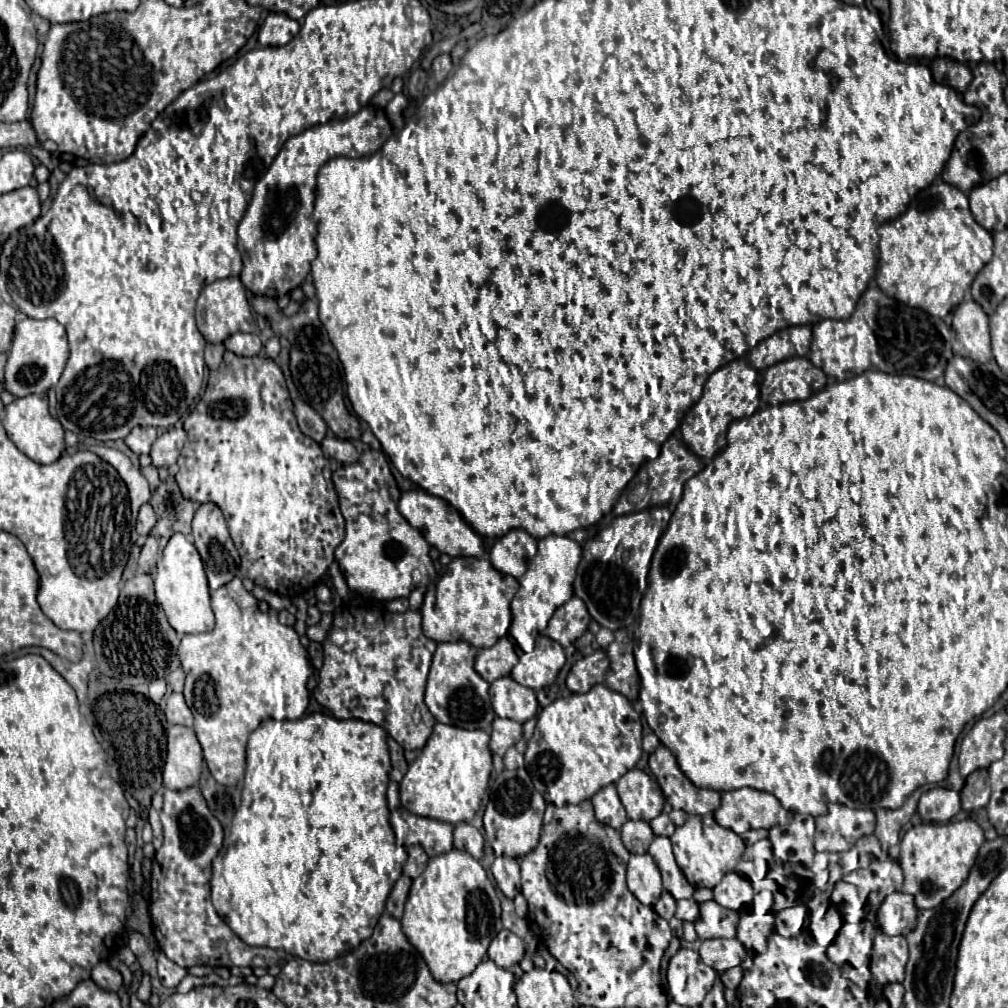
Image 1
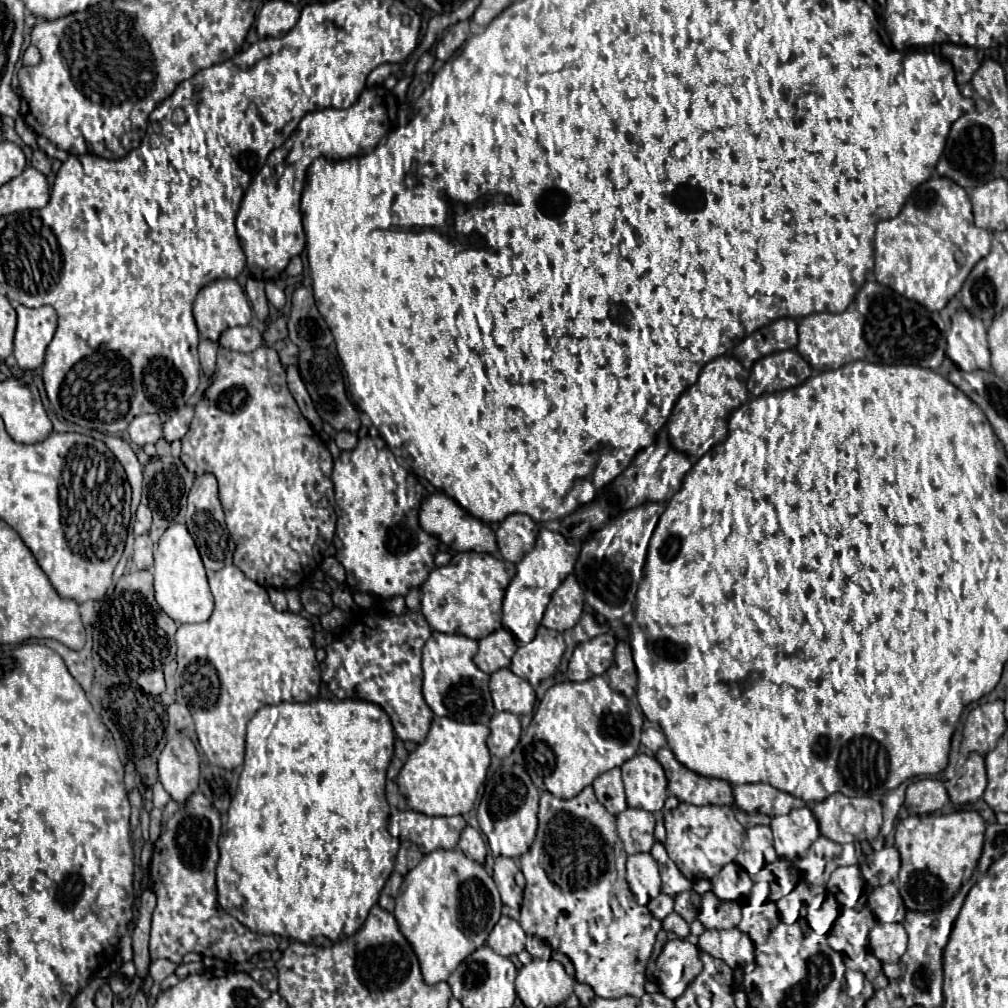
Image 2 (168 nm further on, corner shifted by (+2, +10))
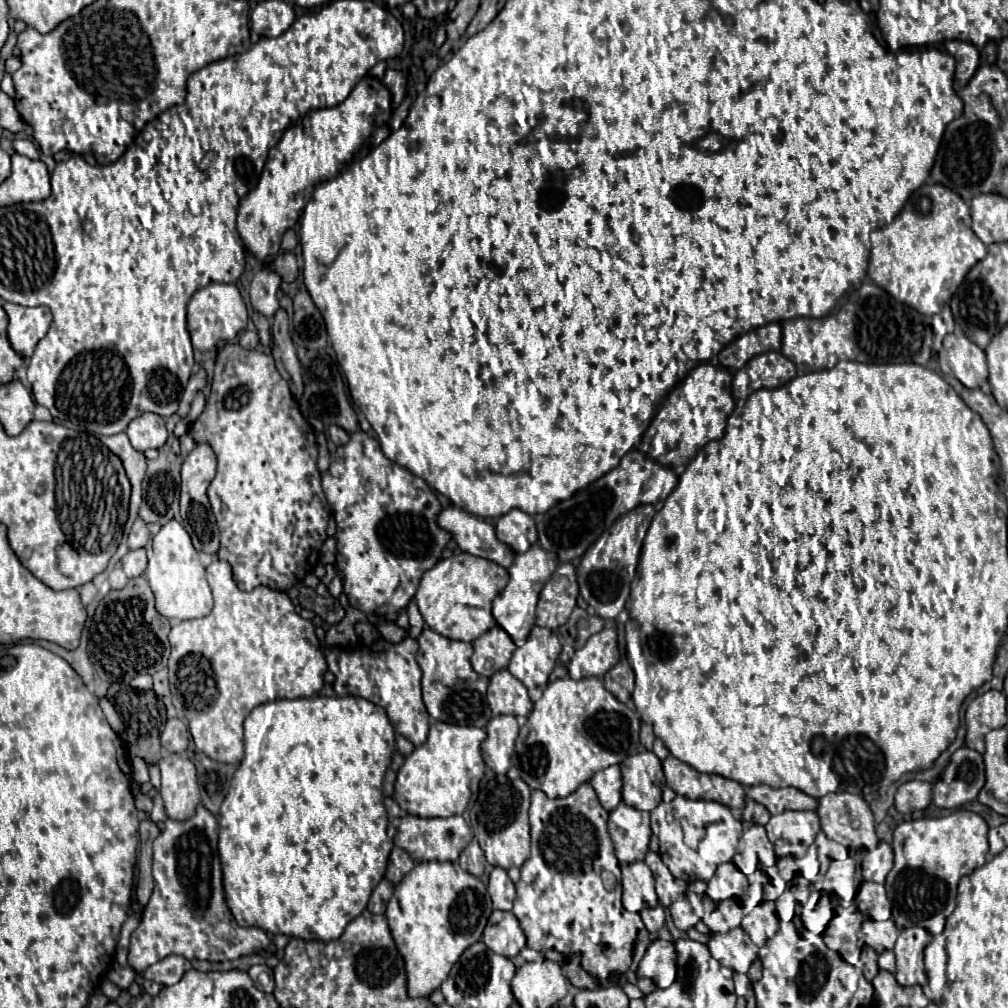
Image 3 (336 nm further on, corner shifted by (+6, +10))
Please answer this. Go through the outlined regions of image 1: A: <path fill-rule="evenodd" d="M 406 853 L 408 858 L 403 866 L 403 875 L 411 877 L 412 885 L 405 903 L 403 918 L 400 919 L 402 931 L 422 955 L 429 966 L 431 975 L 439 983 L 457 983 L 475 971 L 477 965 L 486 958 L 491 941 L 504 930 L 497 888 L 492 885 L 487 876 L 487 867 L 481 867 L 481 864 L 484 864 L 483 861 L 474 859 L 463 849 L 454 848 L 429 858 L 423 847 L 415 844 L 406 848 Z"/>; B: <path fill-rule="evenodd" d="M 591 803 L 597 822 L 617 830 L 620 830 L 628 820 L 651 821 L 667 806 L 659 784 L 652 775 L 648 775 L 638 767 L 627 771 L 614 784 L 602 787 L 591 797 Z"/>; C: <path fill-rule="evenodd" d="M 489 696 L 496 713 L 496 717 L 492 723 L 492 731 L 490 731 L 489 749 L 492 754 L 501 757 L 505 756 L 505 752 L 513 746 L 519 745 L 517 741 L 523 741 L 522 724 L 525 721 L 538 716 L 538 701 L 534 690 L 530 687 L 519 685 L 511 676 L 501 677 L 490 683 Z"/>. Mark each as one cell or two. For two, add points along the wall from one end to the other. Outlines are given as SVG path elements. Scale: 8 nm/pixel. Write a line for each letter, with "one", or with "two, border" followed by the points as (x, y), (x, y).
A: two, border (429, 858), (422, 872), (412, 880)
B: two, border (614, 784), (620, 802), (628, 819)
C: two, border (496, 716), (511, 718), (521, 724)

